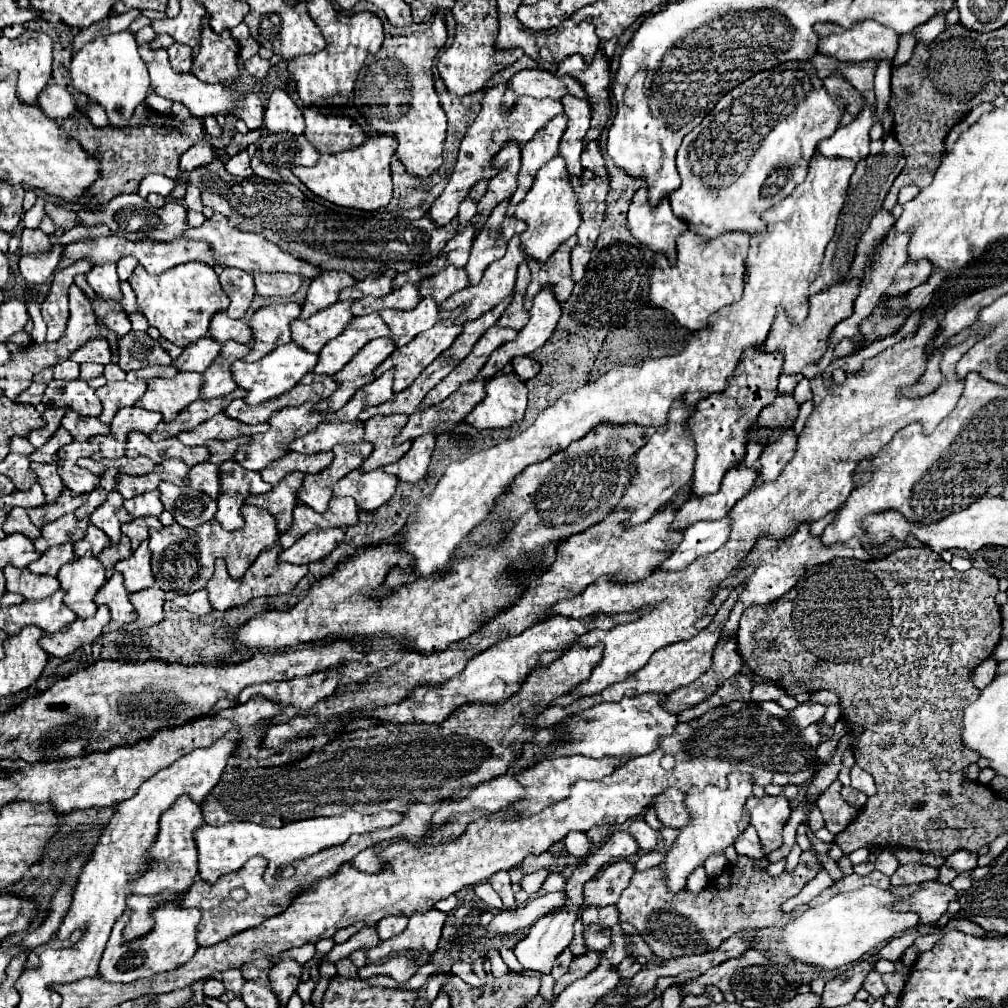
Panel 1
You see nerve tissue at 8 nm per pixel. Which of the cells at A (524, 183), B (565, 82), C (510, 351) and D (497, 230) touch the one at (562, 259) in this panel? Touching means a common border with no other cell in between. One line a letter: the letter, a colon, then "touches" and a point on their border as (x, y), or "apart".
A: apart
B: apart
C: touches (541, 289)
D: apart

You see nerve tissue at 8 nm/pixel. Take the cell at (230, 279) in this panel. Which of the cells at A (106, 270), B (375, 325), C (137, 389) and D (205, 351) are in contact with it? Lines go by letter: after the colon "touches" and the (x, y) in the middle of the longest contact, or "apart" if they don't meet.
A: apart
B: apart
C: apart
D: apart

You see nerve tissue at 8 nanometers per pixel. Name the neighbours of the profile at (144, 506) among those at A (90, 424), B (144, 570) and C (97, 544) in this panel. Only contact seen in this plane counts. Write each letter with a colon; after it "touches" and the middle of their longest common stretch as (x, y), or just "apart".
A: apart
B: apart
C: apart

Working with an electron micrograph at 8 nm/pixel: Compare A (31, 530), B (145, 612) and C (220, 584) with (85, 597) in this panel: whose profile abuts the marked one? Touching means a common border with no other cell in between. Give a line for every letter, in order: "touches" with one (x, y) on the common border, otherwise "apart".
A: apart
B: apart
C: apart

